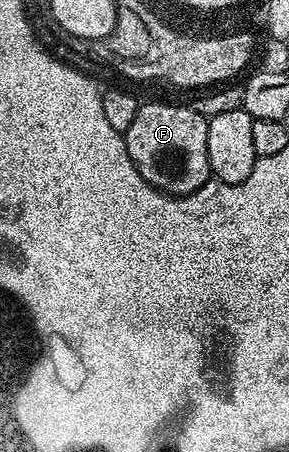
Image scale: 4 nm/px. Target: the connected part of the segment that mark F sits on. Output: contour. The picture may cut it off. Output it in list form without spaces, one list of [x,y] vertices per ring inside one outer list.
[[[185,103],[177,109],[142,104],[140,116],[123,134],[127,155],[131,155],[139,175],[143,175],[151,187],[170,197],[186,197],[203,187],[211,177],[207,159],[208,126],[208,120]]]

